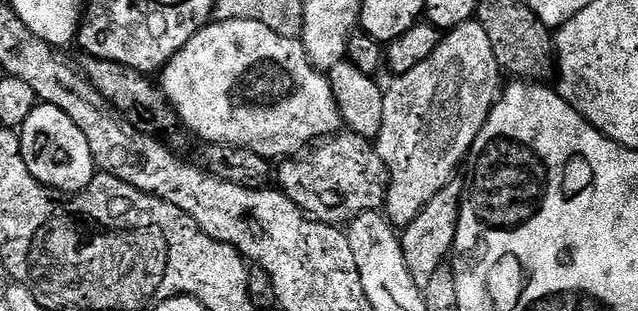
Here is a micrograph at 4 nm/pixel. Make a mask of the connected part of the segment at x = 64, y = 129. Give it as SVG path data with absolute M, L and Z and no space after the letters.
M39 103L26 112L21 130L18 132L19 153L22 155L29 173L37 181L50 187L55 193L74 193L85 189L97 174L95 158L89 149L89 141L85 141L85 133L48 103Z

